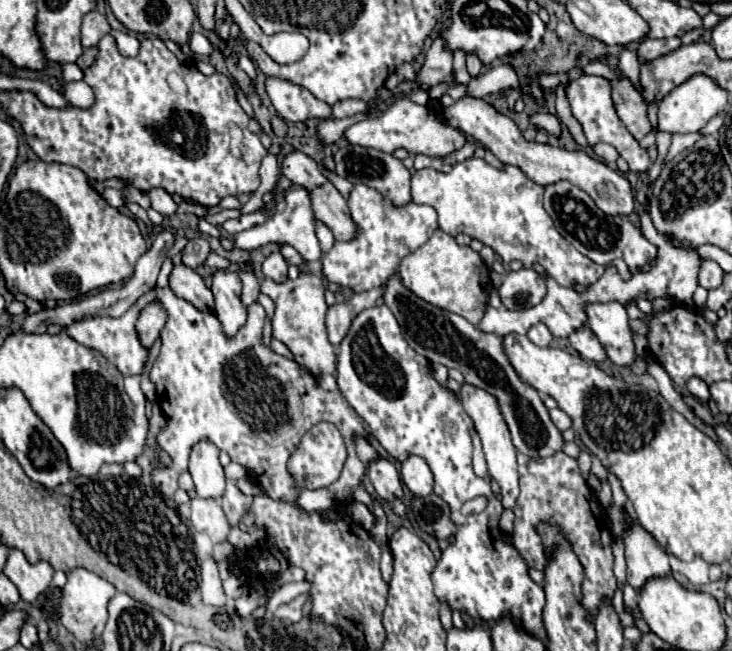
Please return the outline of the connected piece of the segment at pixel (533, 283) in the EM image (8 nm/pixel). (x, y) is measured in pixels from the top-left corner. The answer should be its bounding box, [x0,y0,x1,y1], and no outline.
[498,269,546,309]

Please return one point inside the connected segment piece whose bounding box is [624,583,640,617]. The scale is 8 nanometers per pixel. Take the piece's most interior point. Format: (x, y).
(629, 592)

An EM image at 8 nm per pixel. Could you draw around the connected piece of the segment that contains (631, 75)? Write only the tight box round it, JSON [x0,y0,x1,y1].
[618,49,644,91]

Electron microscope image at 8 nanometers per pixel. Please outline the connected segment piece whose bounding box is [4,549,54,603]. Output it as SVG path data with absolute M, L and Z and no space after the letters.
M12 549L4 565L4 575L18 587L22 601L34 603L36 597L50 587L54 569L46 561L30 565L26 557L22 555L22 551Z

